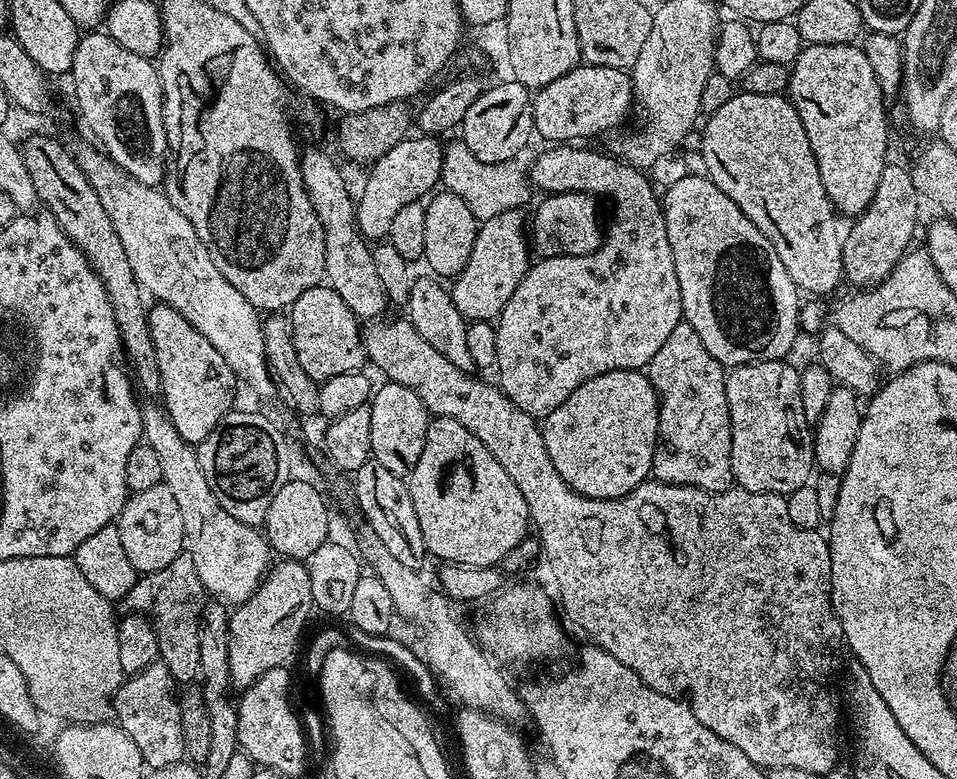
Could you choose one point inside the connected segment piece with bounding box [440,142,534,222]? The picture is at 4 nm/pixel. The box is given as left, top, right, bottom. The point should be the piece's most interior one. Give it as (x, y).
(488, 189)

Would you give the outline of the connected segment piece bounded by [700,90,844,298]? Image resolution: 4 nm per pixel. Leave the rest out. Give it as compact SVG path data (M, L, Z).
M740 90L724 106L710 113L703 124L700 156L704 159L703 171L708 179L739 206L742 214L746 214L762 234L766 234L778 258L782 258L786 274L790 274L801 293L809 292L812 298L830 295L844 280L844 236L842 228L840 232L836 225L838 213L826 194L826 186L822 186L818 162L814 150L810 150L810 138L806 138L806 126L802 126L802 118L798 118L792 101L784 94L771 96Z

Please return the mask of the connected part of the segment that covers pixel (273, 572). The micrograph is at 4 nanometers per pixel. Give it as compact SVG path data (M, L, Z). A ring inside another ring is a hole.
M280 558L269 567L267 576L264 577L263 582L258 586L258 590L246 602L235 605L231 609L228 617L228 649L230 650L230 678L232 679L232 688L236 690L243 690L249 688L258 678L262 678L262 674L266 674L266 670L274 670L275 668L285 667L289 662L288 659L296 652L296 647L300 644L300 631L304 628L304 623L308 620L308 615L314 612L314 605L312 603L312 595L310 594L310 574L308 573L307 563L298 560L289 560L287 558Z

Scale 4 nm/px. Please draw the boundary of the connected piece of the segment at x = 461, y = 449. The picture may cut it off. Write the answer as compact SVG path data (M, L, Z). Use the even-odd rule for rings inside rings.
M438 416L429 423L422 458L418 458L418 466L414 466L406 483L414 502L414 514L418 514L418 526L422 526L427 555L437 556L437 561L490 568L499 565L500 560L529 535L528 503L522 498L522 490L518 490L510 474L498 466L498 458L494 458L466 426L454 422L454 418Z

